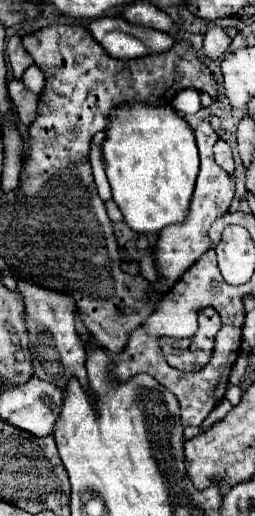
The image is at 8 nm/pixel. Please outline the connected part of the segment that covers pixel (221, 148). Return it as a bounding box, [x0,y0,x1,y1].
[214,141,234,173]

